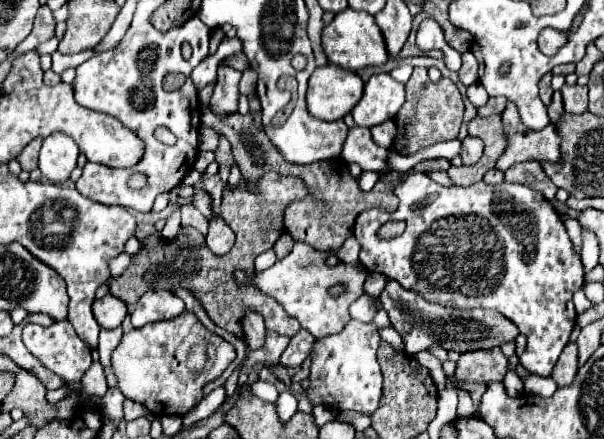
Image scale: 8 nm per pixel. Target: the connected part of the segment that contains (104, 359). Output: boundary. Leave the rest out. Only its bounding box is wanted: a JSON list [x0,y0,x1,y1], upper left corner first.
[98,327,122,389]

